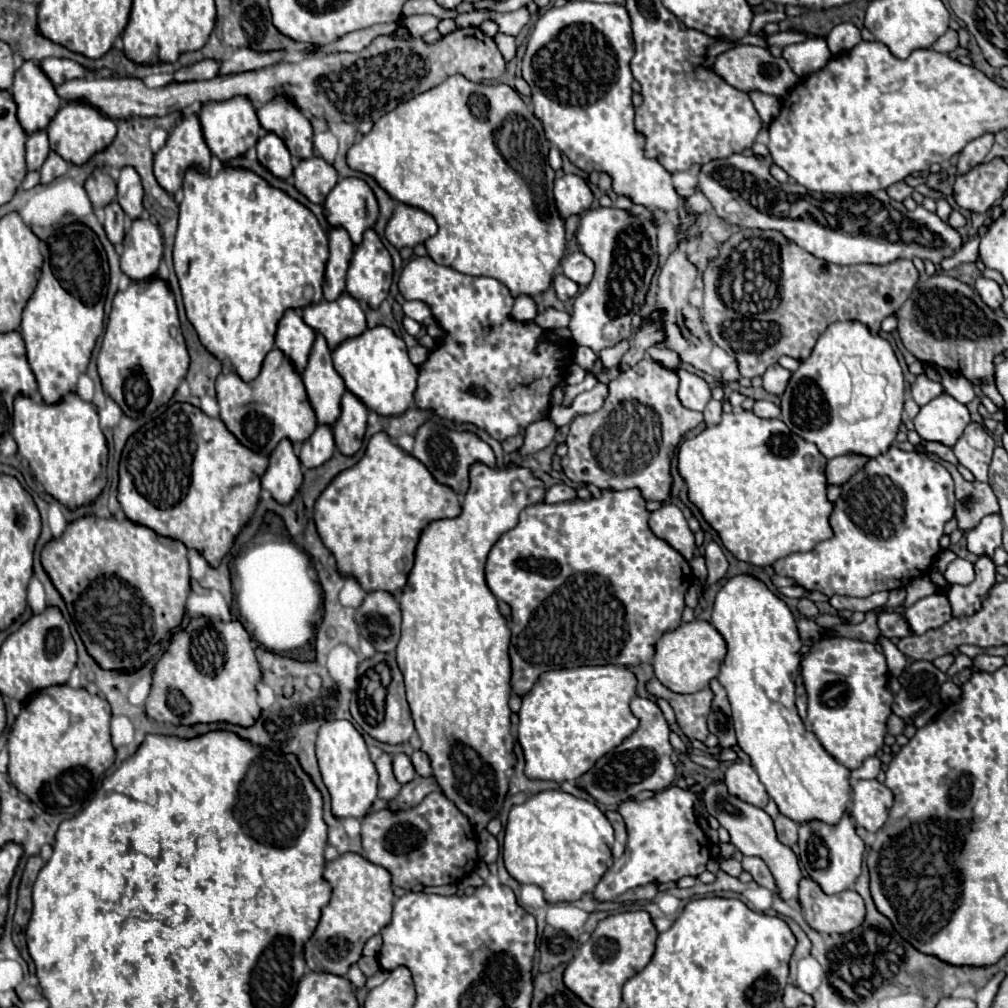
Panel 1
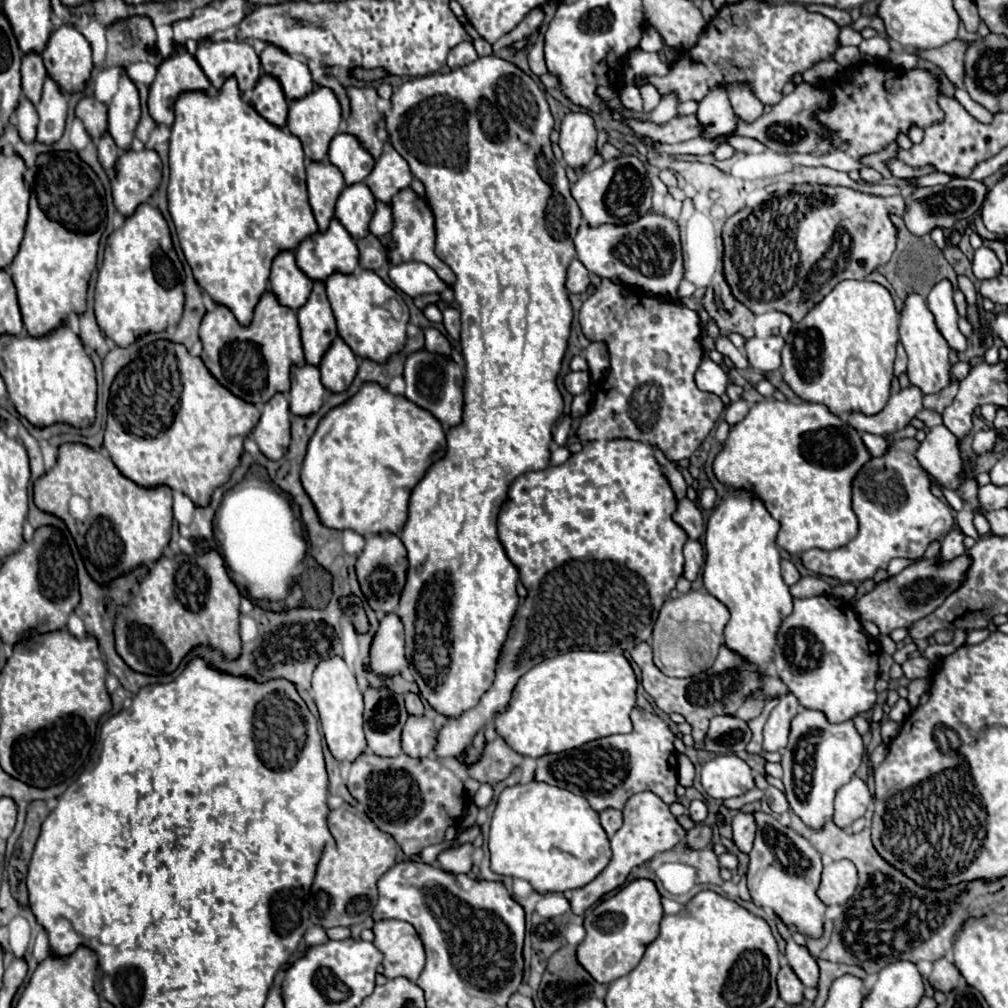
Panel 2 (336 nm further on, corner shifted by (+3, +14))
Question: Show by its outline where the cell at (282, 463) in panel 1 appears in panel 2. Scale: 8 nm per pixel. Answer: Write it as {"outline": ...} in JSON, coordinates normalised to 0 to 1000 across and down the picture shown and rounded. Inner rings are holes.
{"outline":[[[275,389],[261,403],[259,415],[249,431],[255,437],[257,446],[265,454],[277,456],[285,448],[289,431],[287,431],[287,397],[283,391]]]}

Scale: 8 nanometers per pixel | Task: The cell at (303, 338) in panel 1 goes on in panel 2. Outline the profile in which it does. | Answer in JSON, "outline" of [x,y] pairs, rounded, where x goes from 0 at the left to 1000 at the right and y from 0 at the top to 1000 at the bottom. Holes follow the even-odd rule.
{"outline":[[[281,248],[271,256],[267,286],[281,304],[291,308],[299,306],[309,292],[309,282],[309,276],[293,262],[293,252],[289,248]]]}

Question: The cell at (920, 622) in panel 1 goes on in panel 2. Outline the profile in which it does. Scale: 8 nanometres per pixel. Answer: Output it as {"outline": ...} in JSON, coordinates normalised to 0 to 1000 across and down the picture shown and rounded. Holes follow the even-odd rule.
{"outline":[[[943,526],[934,538],[934,556],[945,556],[951,550],[957,550],[959,544],[955,542],[957,530],[953,526]]]}

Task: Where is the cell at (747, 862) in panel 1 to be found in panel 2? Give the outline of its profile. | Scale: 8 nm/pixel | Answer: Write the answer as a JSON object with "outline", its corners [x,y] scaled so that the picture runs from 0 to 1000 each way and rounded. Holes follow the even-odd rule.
{"outline":[[[733,806],[727,812],[725,821],[727,821],[727,833],[733,839],[733,843],[735,845],[745,845],[749,823],[751,823],[749,821],[749,810],[747,810],[747,806]]]}

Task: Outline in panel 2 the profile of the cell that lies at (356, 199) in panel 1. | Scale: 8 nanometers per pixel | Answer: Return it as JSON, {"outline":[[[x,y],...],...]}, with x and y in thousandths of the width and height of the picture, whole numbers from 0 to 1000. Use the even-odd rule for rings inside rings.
{"outline":[[[336,131],[328,139],[326,159],[338,169],[344,183],[360,181],[366,175],[368,167],[372,165],[370,155],[356,143],[356,139],[342,131]]]}

